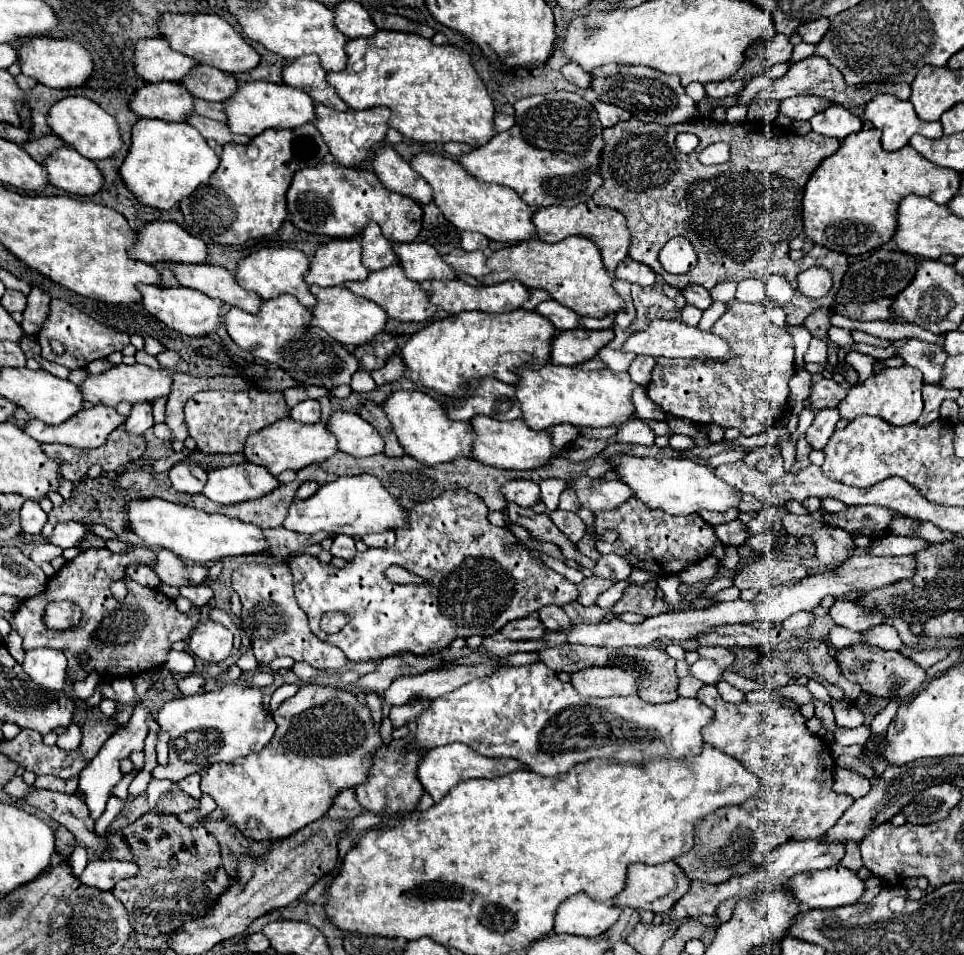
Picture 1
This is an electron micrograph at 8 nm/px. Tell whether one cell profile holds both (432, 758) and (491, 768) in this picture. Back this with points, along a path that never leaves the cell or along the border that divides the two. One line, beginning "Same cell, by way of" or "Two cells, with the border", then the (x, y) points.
Same cell, by way of (461, 756)

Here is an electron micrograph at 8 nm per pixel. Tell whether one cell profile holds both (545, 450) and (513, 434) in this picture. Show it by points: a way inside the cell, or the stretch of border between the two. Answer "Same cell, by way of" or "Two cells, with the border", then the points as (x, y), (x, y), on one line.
Same cell, by way of (529, 444)

